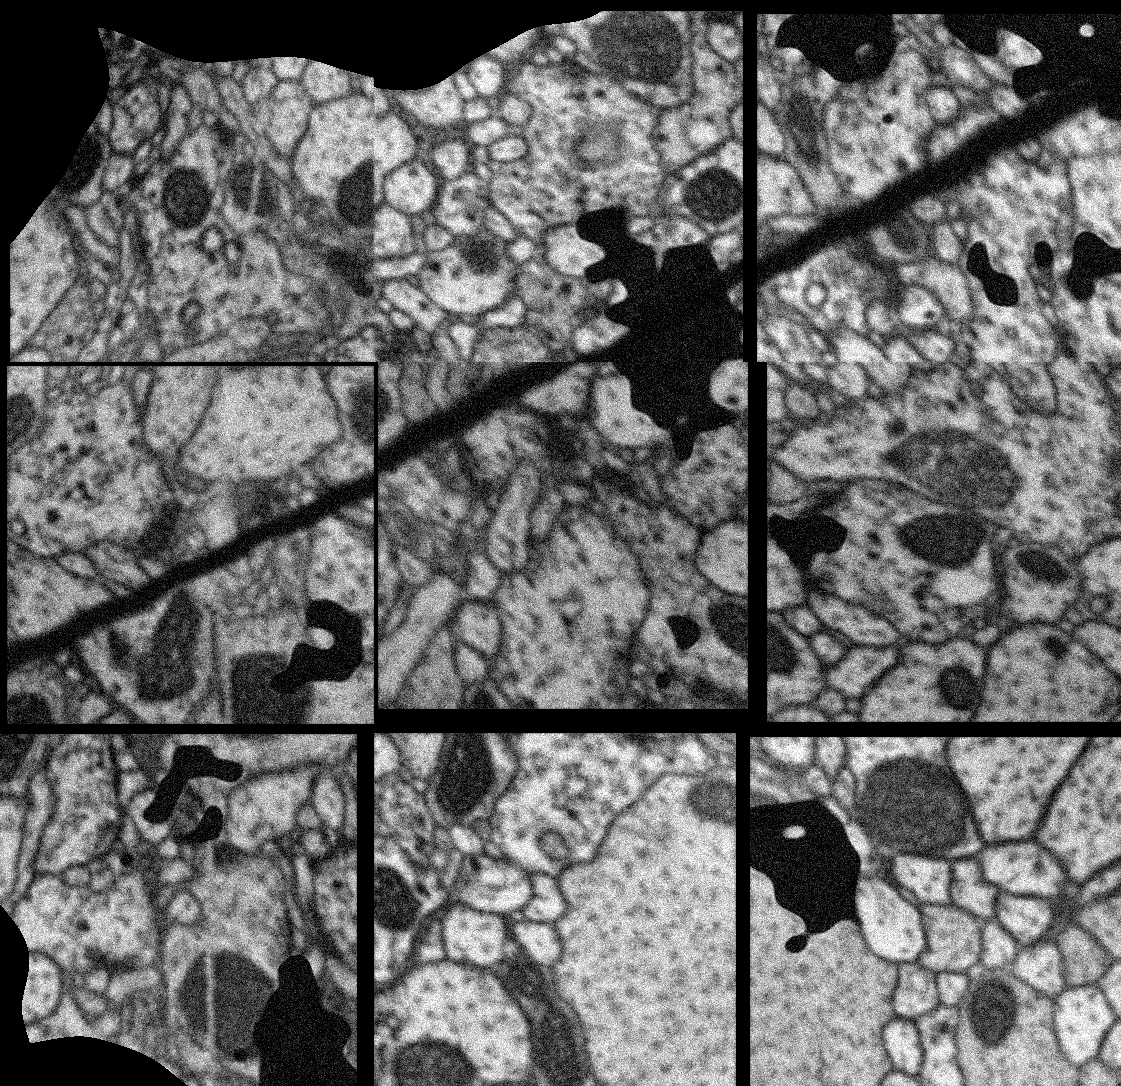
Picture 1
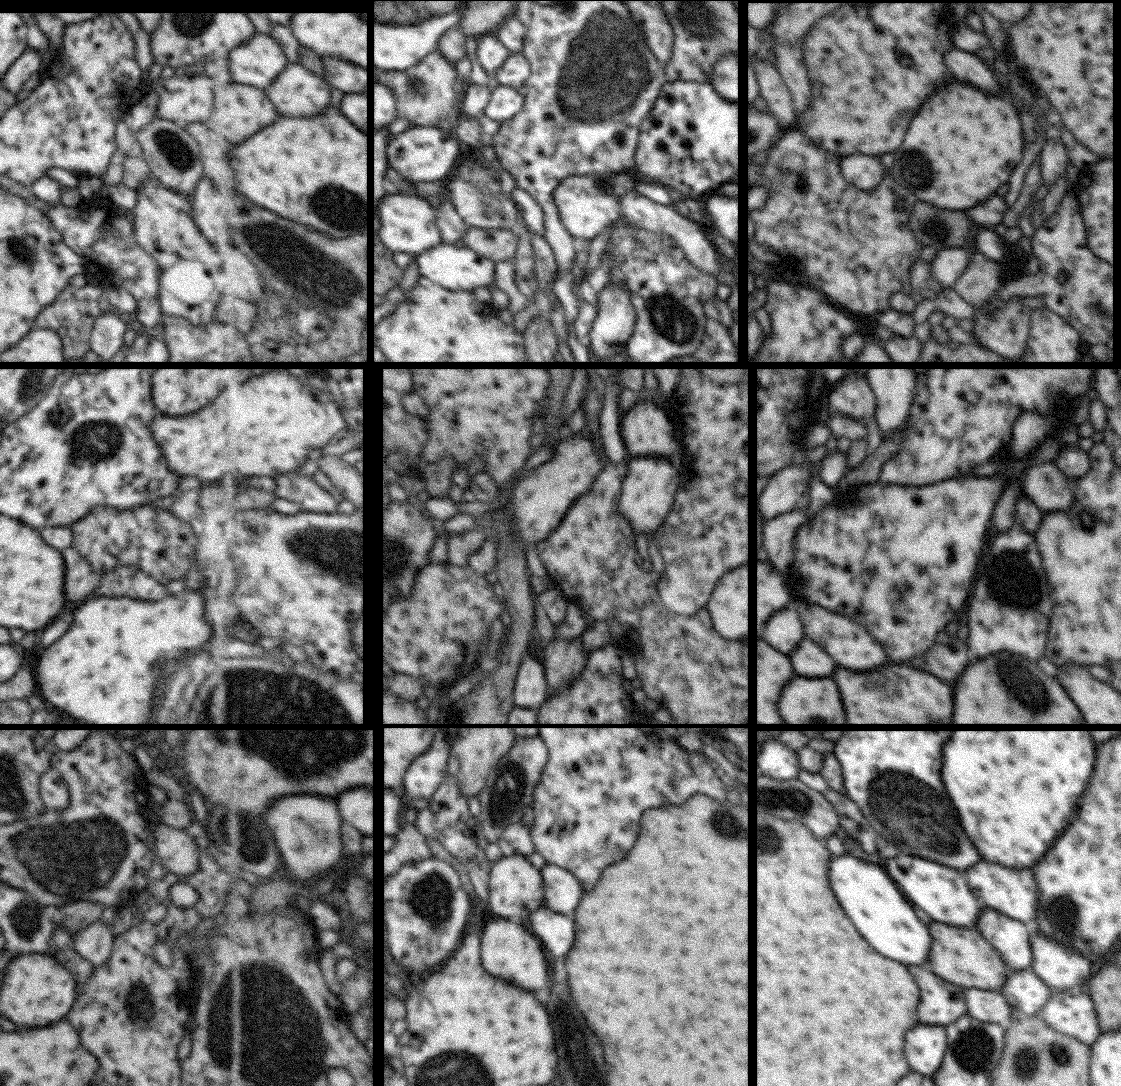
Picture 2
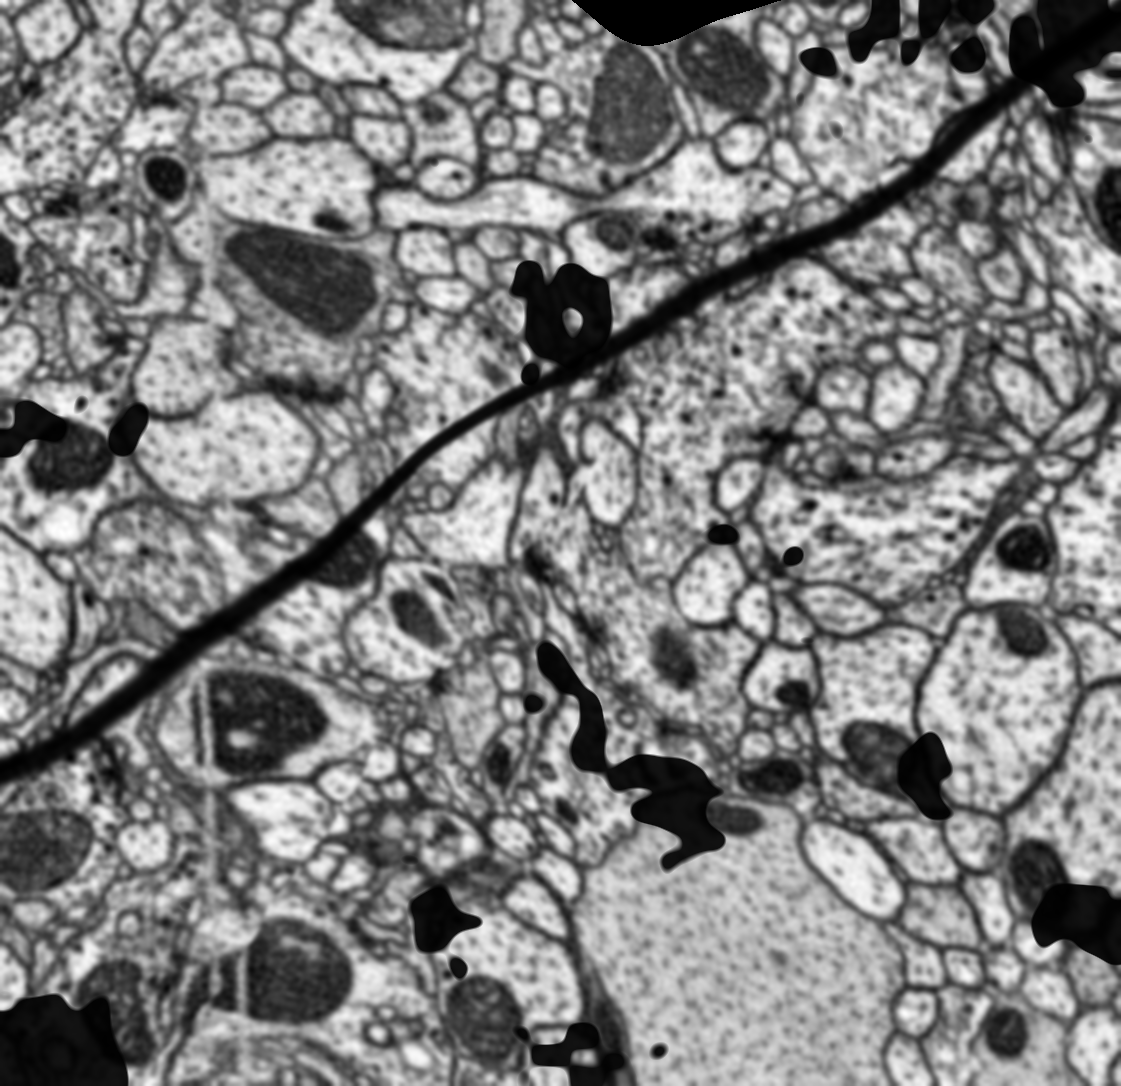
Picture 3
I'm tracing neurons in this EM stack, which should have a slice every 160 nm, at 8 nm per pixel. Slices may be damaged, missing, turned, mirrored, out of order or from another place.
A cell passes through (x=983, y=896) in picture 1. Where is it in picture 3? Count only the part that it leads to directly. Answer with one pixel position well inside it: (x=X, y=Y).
(x=987, y=893)

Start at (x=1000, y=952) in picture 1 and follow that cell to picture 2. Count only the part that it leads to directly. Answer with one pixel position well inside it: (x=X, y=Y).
(x=1027, y=992)

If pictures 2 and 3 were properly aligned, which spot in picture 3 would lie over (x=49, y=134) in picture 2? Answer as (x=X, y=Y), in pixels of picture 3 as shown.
(x=26, y=154)

